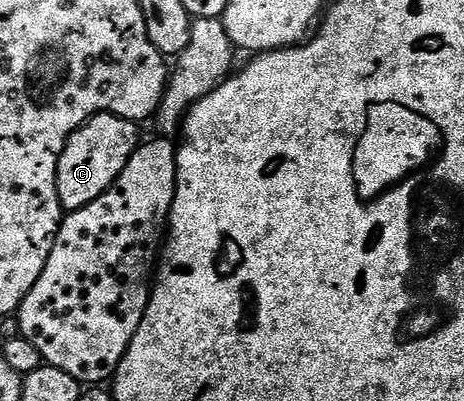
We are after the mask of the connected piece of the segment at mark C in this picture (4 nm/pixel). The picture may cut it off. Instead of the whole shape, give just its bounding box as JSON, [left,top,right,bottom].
[57,112,138,213]

